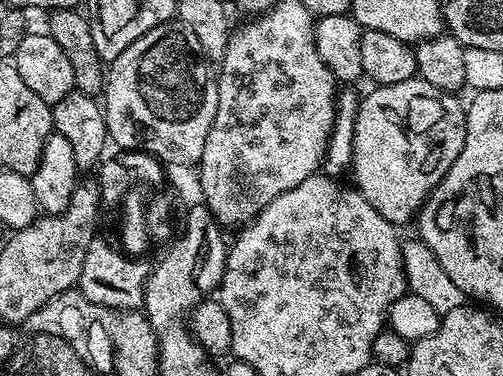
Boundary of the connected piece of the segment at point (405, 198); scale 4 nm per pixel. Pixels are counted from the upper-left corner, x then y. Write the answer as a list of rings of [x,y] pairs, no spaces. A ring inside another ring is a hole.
[[[415,77],[387,87],[375,86],[361,96],[358,116],[354,122],[354,158],[352,172],[362,195],[374,206],[379,220],[399,225],[415,218],[422,204],[436,185],[452,169],[452,161],[460,157],[466,136],[466,107],[453,91],[441,91],[428,81]]]

